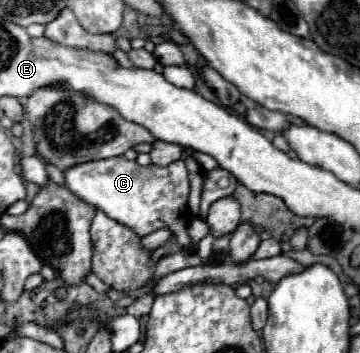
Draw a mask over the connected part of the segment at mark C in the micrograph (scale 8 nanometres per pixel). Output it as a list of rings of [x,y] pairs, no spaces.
[[[111,157],[101,161],[89,161],[75,165],[65,171],[67,189],[73,191],[85,203],[101,209],[107,217],[129,227],[137,235],[149,235],[157,229],[169,229],[181,247],[181,251],[191,251],[191,237],[187,225],[191,221],[187,197],[189,197],[189,179],[185,163],[179,159],[171,165],[147,165],[141,167],[137,161],[127,161],[123,157]]]

